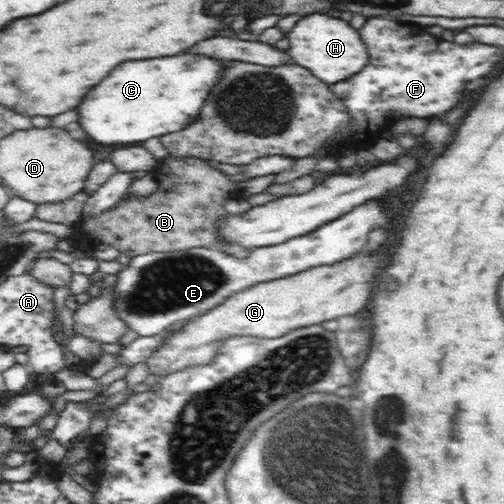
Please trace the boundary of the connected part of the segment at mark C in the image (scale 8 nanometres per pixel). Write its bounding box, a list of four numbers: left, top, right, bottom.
[74,52,220,146]

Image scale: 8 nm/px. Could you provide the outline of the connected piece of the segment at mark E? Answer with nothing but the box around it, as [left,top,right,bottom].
[109,201,378,337]

